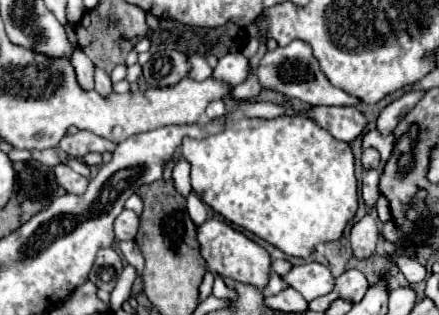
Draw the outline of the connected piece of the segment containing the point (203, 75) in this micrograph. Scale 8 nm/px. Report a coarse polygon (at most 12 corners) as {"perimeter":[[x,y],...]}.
{"perimeter":[[189,55],[187,77],[205,81],[213,71],[201,55]]}

